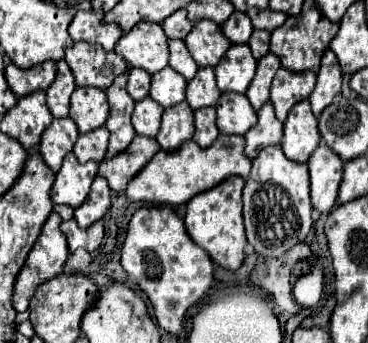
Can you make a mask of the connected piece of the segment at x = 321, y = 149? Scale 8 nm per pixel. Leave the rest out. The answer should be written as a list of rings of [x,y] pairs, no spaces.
[[[319,144],[317,150],[311,154],[309,162],[309,182],[311,182],[311,204],[321,214],[327,214],[335,200],[339,182],[343,176],[343,162],[333,150]]]

